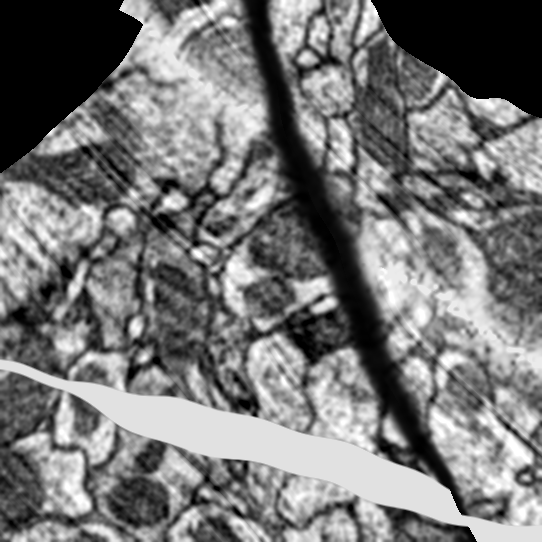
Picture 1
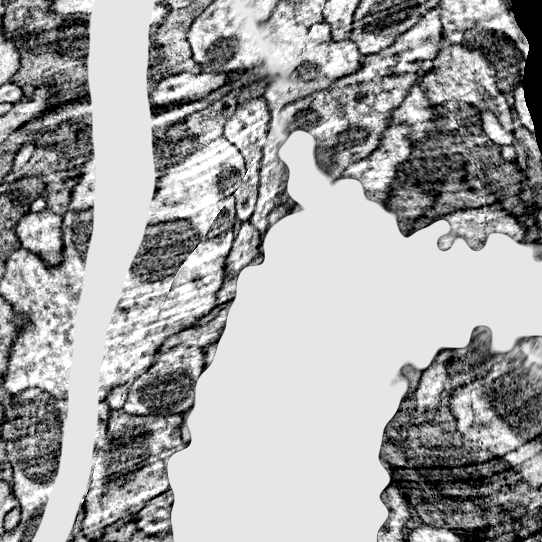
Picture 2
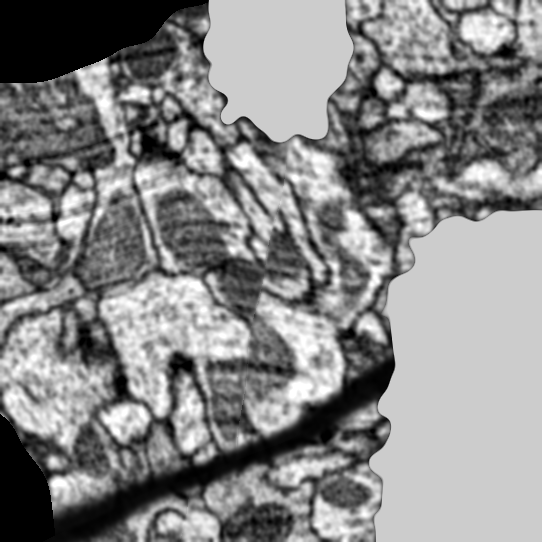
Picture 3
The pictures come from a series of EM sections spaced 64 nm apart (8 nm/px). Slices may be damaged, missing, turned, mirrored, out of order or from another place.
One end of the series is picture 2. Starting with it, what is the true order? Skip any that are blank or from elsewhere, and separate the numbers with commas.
2, 3, 1

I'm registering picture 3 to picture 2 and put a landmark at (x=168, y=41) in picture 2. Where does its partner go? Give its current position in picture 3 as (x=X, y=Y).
(x=292, y=528)

